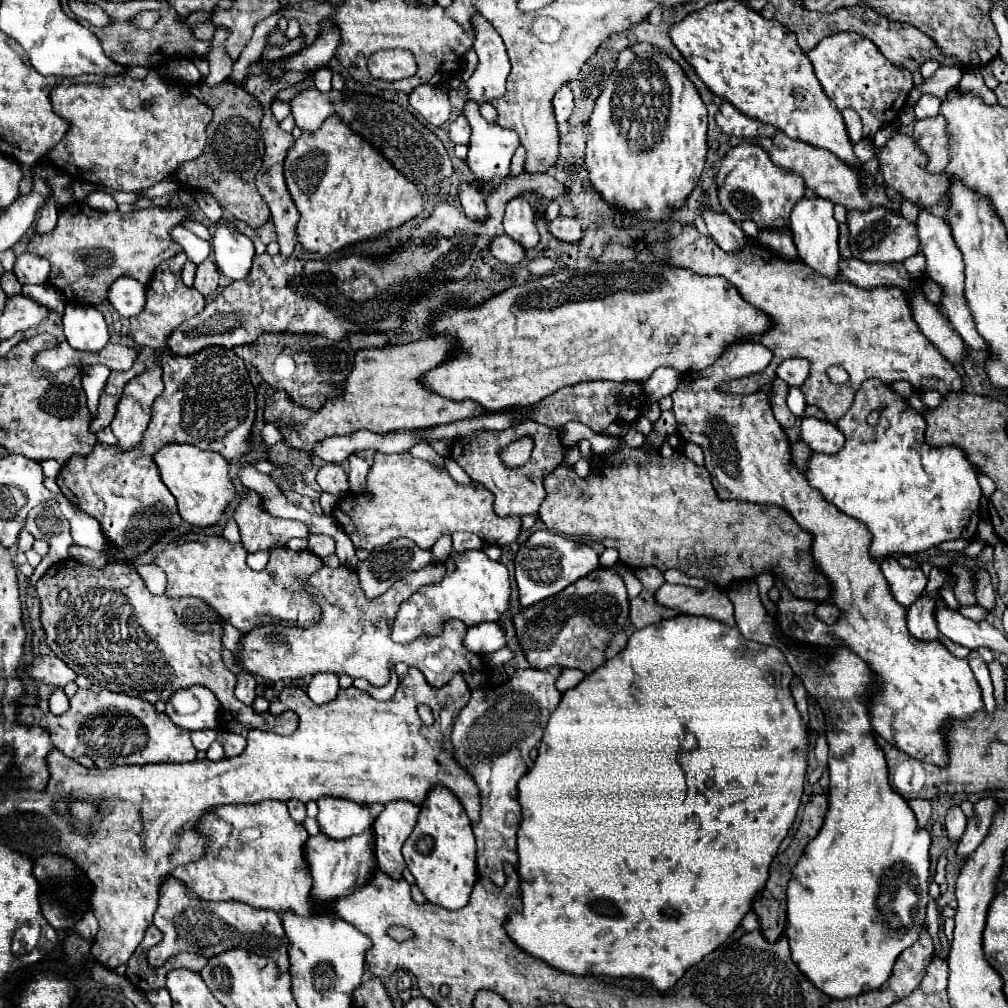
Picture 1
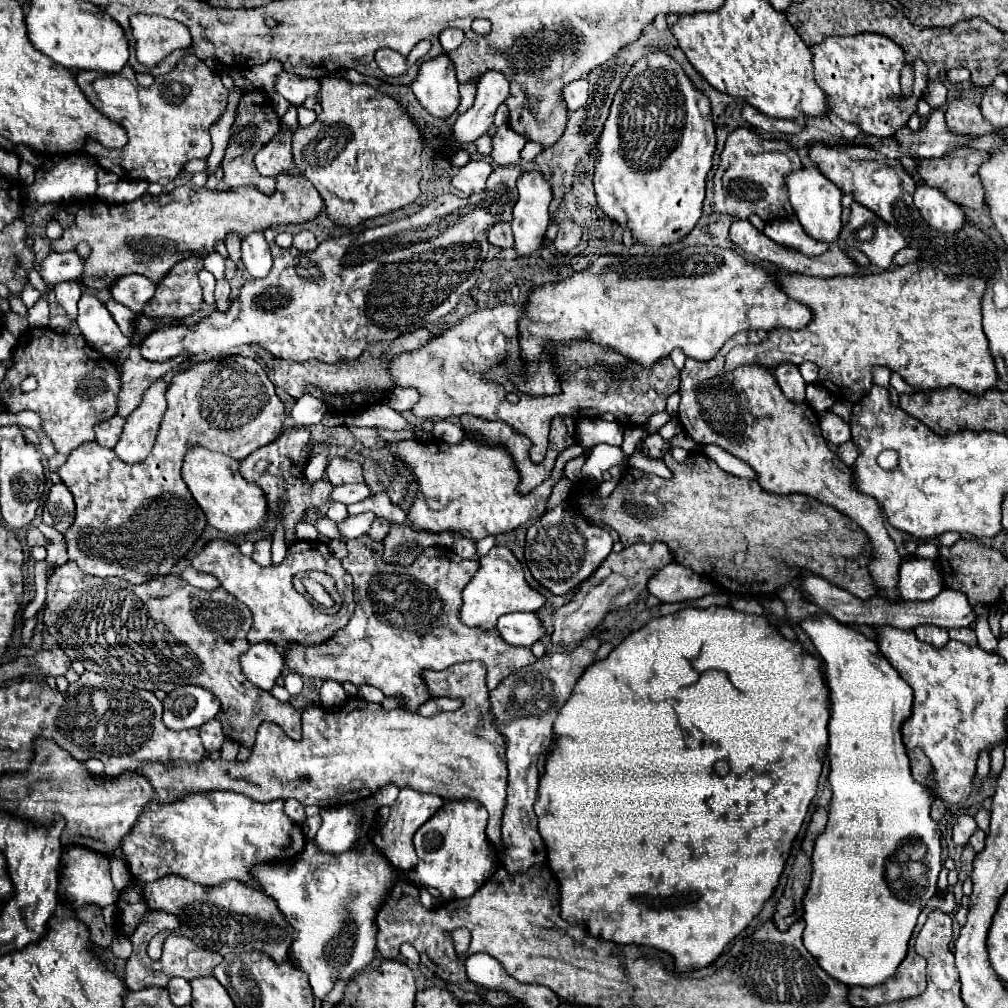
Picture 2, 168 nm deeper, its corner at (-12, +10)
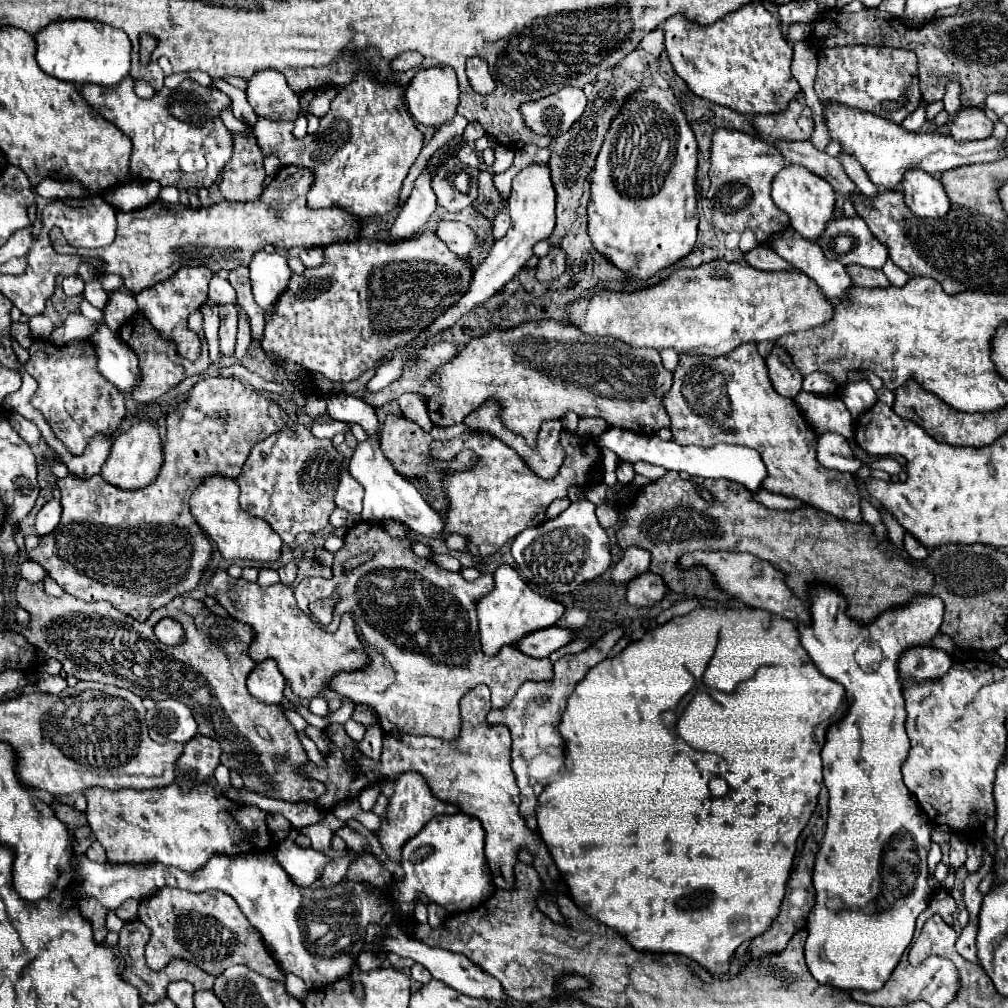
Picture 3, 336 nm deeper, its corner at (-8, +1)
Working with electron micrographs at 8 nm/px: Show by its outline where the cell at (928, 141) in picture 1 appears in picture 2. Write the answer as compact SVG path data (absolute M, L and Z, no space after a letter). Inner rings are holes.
M954 98L946 106L946 126L952 134L964 134L970 138L980 138L994 130L992 124L982 118L978 104L968 98Z

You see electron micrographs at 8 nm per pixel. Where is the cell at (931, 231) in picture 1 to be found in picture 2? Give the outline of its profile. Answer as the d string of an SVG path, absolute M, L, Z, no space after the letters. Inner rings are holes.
M926 184L918 186L914 192L914 204L918 206L922 218L936 230L944 234L956 234L966 226L964 210L950 202L938 188Z

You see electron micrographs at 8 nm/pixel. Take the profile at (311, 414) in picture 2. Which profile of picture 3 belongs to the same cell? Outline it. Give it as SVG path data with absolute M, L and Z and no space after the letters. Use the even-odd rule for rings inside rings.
M308 399L304 411L306 411L310 417L324 415L324 413L326 413L326 401L324 401L324 399Z

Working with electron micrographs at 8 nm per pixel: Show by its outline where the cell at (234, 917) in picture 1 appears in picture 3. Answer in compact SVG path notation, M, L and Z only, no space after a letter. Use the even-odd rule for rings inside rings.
M160 889L154 897L139 904L138 919L150 929L146 963L152 971L162 971L174 959L186 959L206 973L218 977L230 965L246 965L262 977L284 981L284 973L262 945L258 931L242 917L236 901L222 891L190 893L180 889Z

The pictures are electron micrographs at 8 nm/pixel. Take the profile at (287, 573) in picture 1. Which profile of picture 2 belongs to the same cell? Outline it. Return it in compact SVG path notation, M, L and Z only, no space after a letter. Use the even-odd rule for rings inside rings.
M214 538L200 552L194 554L194 558L190 560L190 566L196 568L198 572L206 572L206 574L212 574L214 578L218 578L220 586L228 594L232 594L234 598L238 598L240 602L244 602L250 608L250 612L252 612L252 628L248 632L250 642L270 640L278 646L286 646L288 642L312 644L310 634L316 630L324 630L326 626L336 622L336 618L330 614L324 614L314 604L310 604L308 598L304 598L302 594L298 594L294 590L292 576L296 572L322 570L336 580L338 594L342 596L342 606L340 606L338 618L348 618L354 608L352 576L342 568L340 560L330 552L330 548L324 542L322 542L322 552L318 550L318 546L320 546L318 540L316 542L302 542L300 540L300 542L296 542L296 552L294 552L294 544L288 548L288 554L282 560L282 564L272 566L272 568L262 568L250 556L244 556L234 542Z

